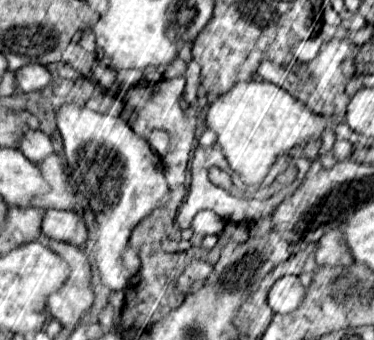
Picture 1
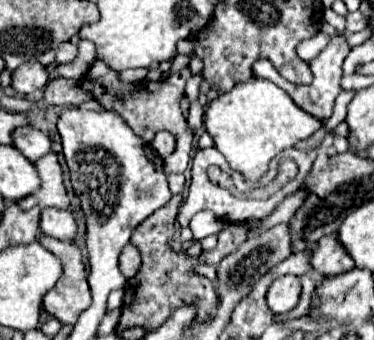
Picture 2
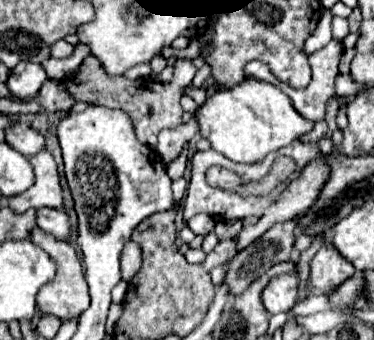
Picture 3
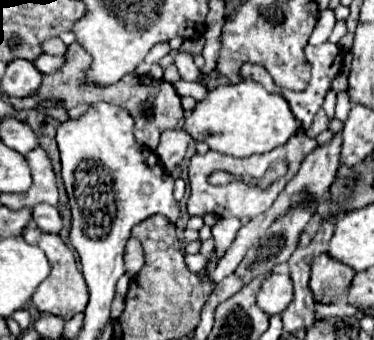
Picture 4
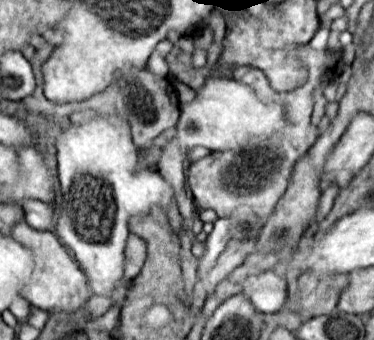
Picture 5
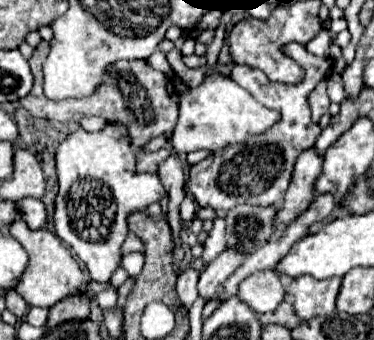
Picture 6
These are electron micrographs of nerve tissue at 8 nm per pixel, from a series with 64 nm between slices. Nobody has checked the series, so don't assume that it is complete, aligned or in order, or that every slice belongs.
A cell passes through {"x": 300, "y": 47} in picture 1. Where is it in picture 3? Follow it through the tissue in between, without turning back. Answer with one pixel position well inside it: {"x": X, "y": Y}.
{"x": 323, "y": 35}

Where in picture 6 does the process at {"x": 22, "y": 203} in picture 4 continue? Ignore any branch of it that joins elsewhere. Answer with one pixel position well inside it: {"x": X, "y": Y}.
{"x": 29, "y": 180}

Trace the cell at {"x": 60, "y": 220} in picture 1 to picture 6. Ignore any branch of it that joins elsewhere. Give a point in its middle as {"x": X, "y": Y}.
{"x": 32, "y": 210}

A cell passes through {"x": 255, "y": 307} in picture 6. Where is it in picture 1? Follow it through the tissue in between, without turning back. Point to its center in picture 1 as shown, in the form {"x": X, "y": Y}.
{"x": 288, "y": 295}

